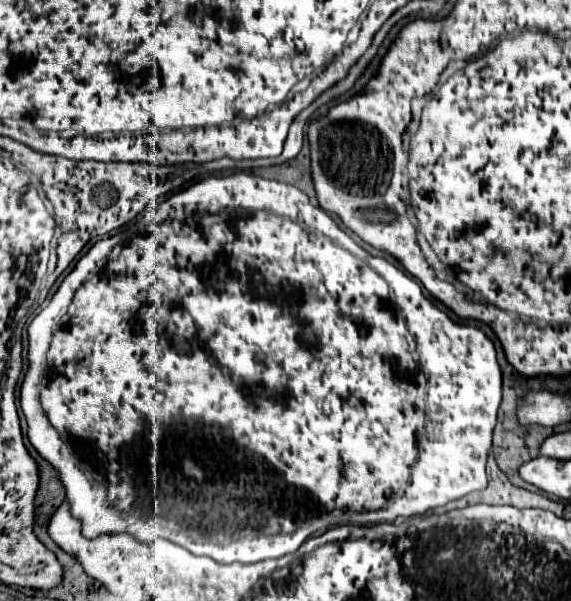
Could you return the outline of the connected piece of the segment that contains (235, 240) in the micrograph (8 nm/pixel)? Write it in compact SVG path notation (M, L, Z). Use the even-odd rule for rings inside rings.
M241 171L241 172L235 172L235 173L233 173L233 174L230 174L230 176L208 176L208 178L204 178L204 180L200 180L200 182L196 182L196 184L192 184L192 186L188 186L188 188L184 188L184 190L180 190L180 192L178 192L178 194L174 194L174 196L170 196L170 198L168 198L168 200L164 200L164 202L158 202L158 204L156 204L156 206L154 206L154 208L150 208L150 206L148 206L148 208L146 208L146 210L144 210L144 212L142 212L142 214L138 214L138 216L136 216L136 218L134 218L134 220L132 220L132 222L128 222L128 224L126 224L126 226L124 226L124 228L122 228L122 230L118 230L118 232L116 232L116 234L114 234L114 236L110 236L110 238L102 238L102 240L98 240L98 242L96 242L96 244L94 244L94 246L92 246L92 248L90 248L90 250L88 250L88 252L86 252L86 254L84 254L84 256L82 256L82 258L80 258L80 260L78 260L78 262L76 262L76 266L74 266L74 270L72 270L72 272L70 272L70 274L68 274L68 276L66 276L66 278L64 278L64 282L62 282L62 284L60 284L60 288L58 288L58 292L56 292L56 294L54 294L54 298L52 298L52 302L50 302L50 304L48 304L48 306L46 306L46 308L44 308L44 312L40 312L40 314L38 314L38 316L36 316L36 318L34 318L34 320L32 320L32 324L30 324L30 326L28 326L28 340L30 340L30 350L28 350L28 360L30 360L30 368L28 368L28 372L26 372L26 378L24 378L24 382L22 382L22 390L20 390L20 406L22 406L22 412L24 412L24 416L26 416L26 422L28 422L28 438L30 438L30 442L32 442L32 446L34 446L34 448L36 448L36 450L38 450L38 452L40 452L40 454L42 454L42 458L46 458L46 460L48 460L48 462L50 462L50 464L52 464L52 466L54 466L54 468L56 468L56 470L58 470L58 472L60 472L60 480L62 480L62 484L64 484L64 488L72 488L72 490L66 490L66 496L68 496L68 502L70 502L70 492L72 492L72 496L84 496L84 498L86 498L86 504L88 504L88 502L94 502L94 496L96 496L96 498L100 498L100 496L102 496L102 494L108 494L108 506L116 506L116 510L136 510L136 506L152 506L152 510L168 510L168 514L164 514L164 518L152 518L152 522L148 522L148 524L152 524L152 540L156 540L156 538L166 538L166 540L170 540L170 542L174 542L174 544L180 544L180 546L182 546L182 548L186 548L186 550L190 550L190 552L192 552L192 554L196 554L196 556L210 556L210 558L214 558L214 560L218 560L218 562L240 562L240 564L254 564L254 562L260 562L260 560L268 560L268 558L282 558L282 556L286 556L286 554L292 554L292 552L296 552L296 550L298 550L298 548L300 548L300 544L302 544L302 542L304 542L304 540L306 540L306 538L308 538L308 536L310 536L310 534L312 534L312 532L316 532L316 530L326 530L326 528L330 528L330 526L342 526L342 524L354 524L354 526L368 526L368 524L378 524L378 522L394 522L394 521L395 521L395 519L396 519L396 518L400 518L400 516L402 516L402 518L410 518L410 516L418 516L418 515L419 515L419 514L424 514L424 512L428 512L428 510L432 510L432 508L438 508L438 506L444 506L444 504L448 504L448 502L452 502L452 500L458 500L458 498L462 498L462 496L466 496L466 494L470 494L470 492L476 492L476 490L484 490L484 488L486 488L486 484L488 484L488 480L486 480L486 458L488 458L488 452L490 452L490 446L492 446L492 430L494 430L494 424L496 424L496 423L497 423L497 414L498 414L498 406L500 406L500 400L502 400L502 372L500 372L500 366L498 366L498 360L496 360L496 348L494 348L494 342L492 342L492 340L490 340L490 338L488 338L488 336L486 336L486 334L484 334L484 332L482 332L482 330L480 330L480 328L476 328L476 326L468 326L468 324L456 324L456 322L452 322L452 320L450 320L450 318L448 318L448 314L446 314L446 312L444 312L444 310L440 310L440 308L438 308L438 306L436 306L436 304L434 304L434 302L432 302L432 300L430 300L430 298L426 298L426 296L424 296L424 294L422 294L422 288L420 288L420 286L418 286L418 284L414 284L414 280L412 280L412 278L408 278L408 276L406 276L406 274L404 274L404 272L402 272L402 270L400 270L400 268L396 268L396 266L392 266L392 264L388 264L388 262L386 262L386 260L380 260L380 258L374 258L374 256L370 256L370 254L368 254L368 252L366 252L366 250L362 250L362 248L360 248L360 246L358 246L358 244L352 244L352 242L354 242L354 240L352 240L352 238L350 238L350 236L348 236L348 234L346 234L346 232L344 232L344 230L340 230L340 228L338 228L338 224L336 224L336 222L334 222L334 220L332 220L332 218L330 218L330 216L328 216L328 214L326 214L326 212L324 212L324 210L322 210L322 208L320 208L320 206L312 206L312 204L310 204L310 198L308 198L308 196L306 196L306 194L304 194L304 192L302 192L302 190L300 190L300 188L296 188L296 186L290 186L290 184L284 184L284 182L276 182L276 180L266 180L266 178L258 178L258 176L254 176L254 175L252 175L252 174L249 174L249 173L246 173L246 172L243 172L243 171ZM47 364L48 364L48 372L46 372L46 376L44 376L44 386L42 386L42 388L40 388L40 394L38 394L38 384L40 384L40 378L42 378L42 370L44 370L44 365L47 365ZM60 438L62 438L62 442L64 442L64 444L68 444L68 446L70 446L70 448L72 448L72 452L74 452L74 456L76 456L76 460L78 460L78 462L80 462L80 466L78 466L78 462L76 462L76 460L66 460L66 458L64 458L64 456L62 456L62 442L60 442ZM84 474L88 474L88 478L90 478L90 476L94 476L94 478L96 478L96 484L100 484L100 486L96 486L96 484L94 484L94 482L88 482L88 478L86 478L86 476L84 476Z

